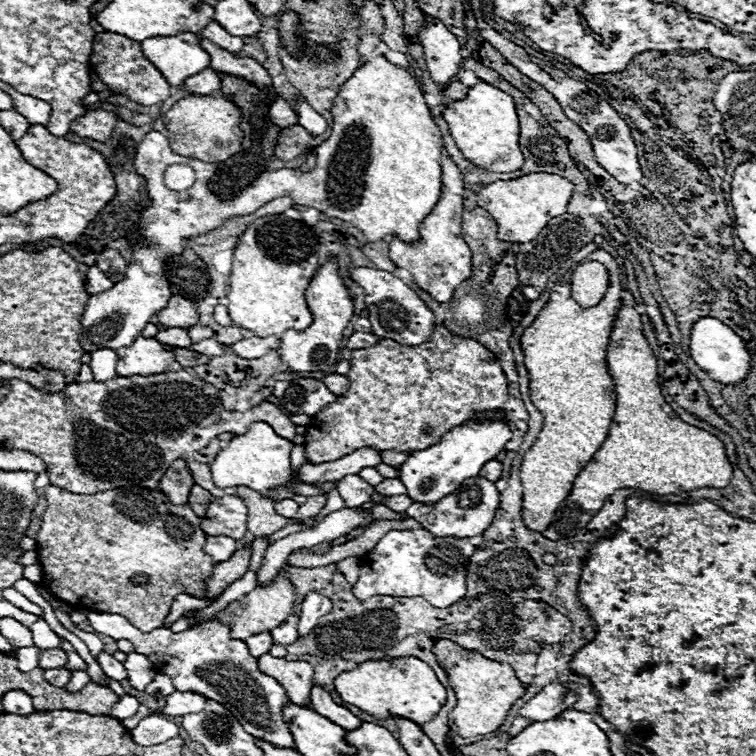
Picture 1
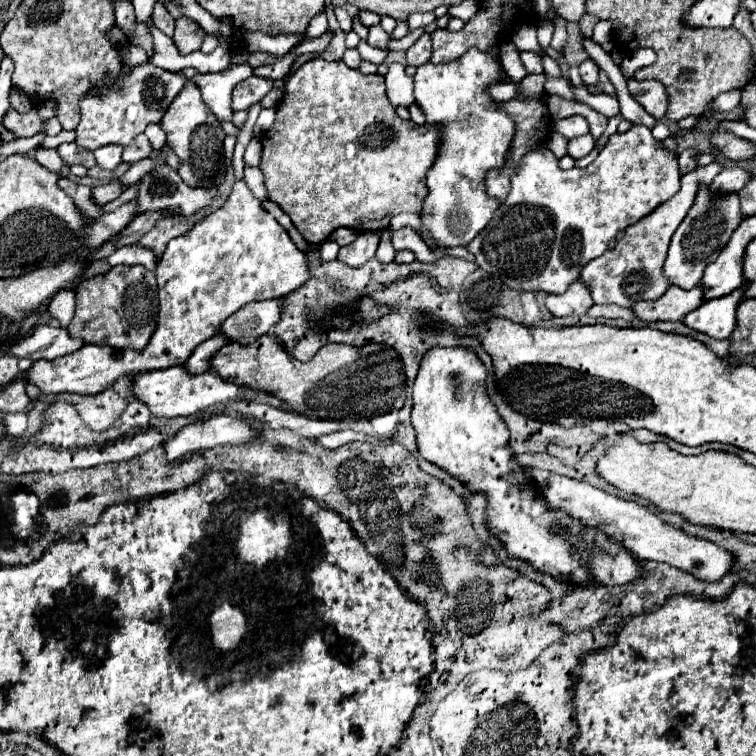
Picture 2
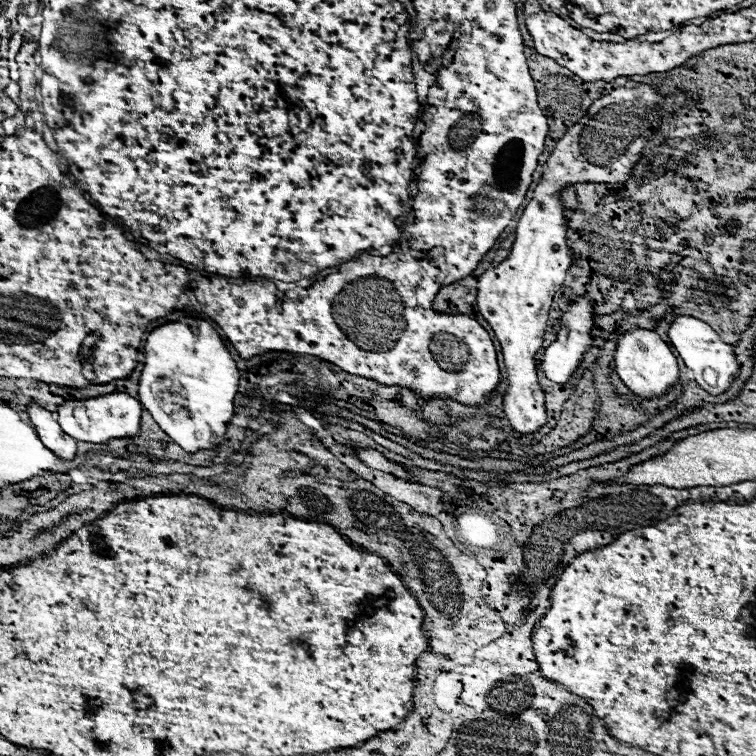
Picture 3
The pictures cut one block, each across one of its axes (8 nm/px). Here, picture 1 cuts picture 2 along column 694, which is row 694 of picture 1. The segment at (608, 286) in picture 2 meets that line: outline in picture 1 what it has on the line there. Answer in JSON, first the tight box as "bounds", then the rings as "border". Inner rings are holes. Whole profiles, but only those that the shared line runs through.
{"bounds":[162,692,206,716],"border":[[[172,692],[170,696],[166,696],[166,706],[162,708],[162,712],[170,716],[184,716],[202,710],[204,702],[206,698],[194,692]]]}

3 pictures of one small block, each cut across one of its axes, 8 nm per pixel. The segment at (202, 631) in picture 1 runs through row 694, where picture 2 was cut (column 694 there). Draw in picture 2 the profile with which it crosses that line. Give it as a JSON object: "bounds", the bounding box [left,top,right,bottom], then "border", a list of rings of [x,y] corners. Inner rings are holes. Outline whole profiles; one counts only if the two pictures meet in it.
{"bounds":[664,188,740,290],"border":[[[700,188],[696,204],[690,208],[684,222],[678,226],[678,230],[672,236],[670,250],[664,262],[664,276],[670,286],[678,286],[684,290],[694,288],[700,284],[700,278],[704,274],[704,268],[718,258],[722,248],[728,244],[732,232],[740,226],[740,204],[738,196],[710,196],[708,188]]]}

